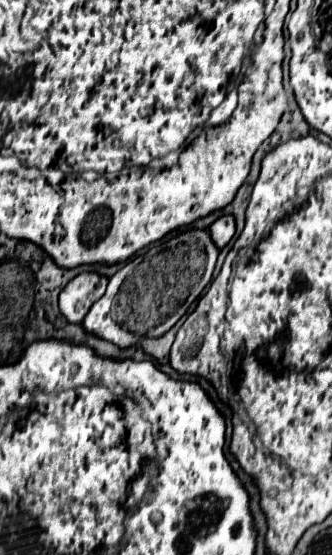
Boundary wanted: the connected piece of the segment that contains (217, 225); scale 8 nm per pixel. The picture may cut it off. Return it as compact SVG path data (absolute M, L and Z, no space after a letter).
M224 214L210 226L210 232L214 232L214 242L218 242L218 248L222 248L222 246L226 246L230 242L230 238L234 236L234 230L236 230L234 224L236 224L234 216Z

